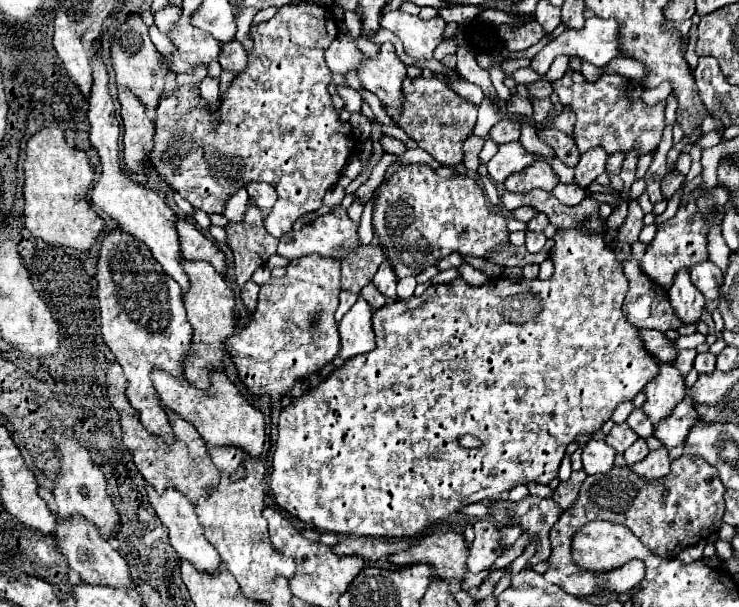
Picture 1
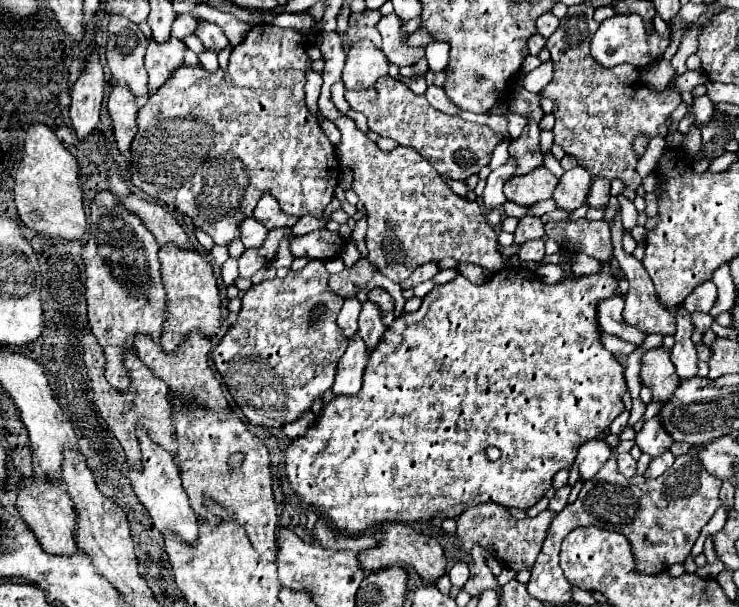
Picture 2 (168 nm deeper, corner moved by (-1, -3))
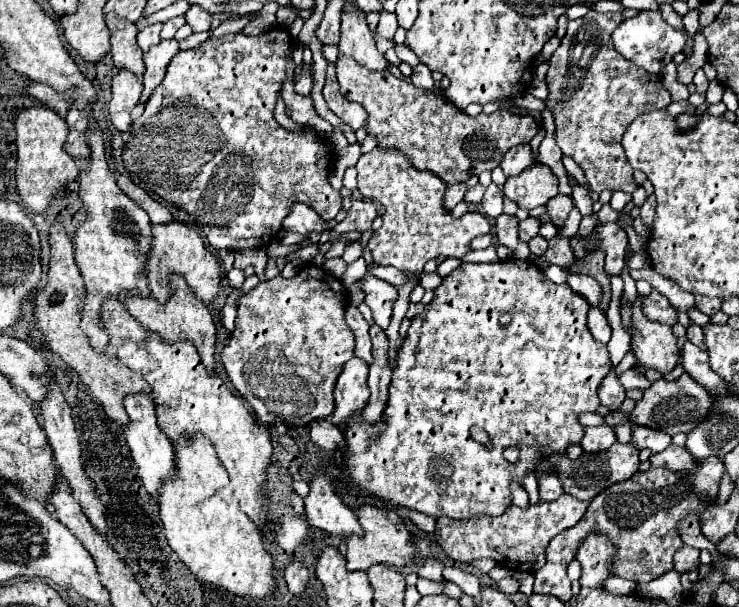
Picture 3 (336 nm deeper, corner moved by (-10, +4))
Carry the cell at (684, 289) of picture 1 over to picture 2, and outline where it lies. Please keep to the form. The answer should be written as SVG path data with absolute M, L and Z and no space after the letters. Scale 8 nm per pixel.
M679 306L679 314L677 314L677 332L675 332L675 346L671 348L671 360L677 368L677 374L681 380L693 378L697 374L697 352L695 352L695 344L691 342L691 332L693 332L693 324L689 318L689 312Z

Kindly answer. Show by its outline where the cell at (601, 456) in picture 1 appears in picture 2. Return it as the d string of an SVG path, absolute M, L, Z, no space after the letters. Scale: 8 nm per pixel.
M589 440L579 448L579 454L575 458L575 464L579 466L581 472L581 480L589 480L593 478L599 468L607 462L611 454L611 448L605 440Z

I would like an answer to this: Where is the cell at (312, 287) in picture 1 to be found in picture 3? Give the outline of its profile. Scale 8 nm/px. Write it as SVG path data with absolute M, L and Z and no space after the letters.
M308 263L304 265L304 269L300 269L292 279L284 279L282 275L274 277L274 279L268 279L268 281L260 281L252 291L248 291L246 295L242 295L240 299L240 305L238 305L238 317L236 317L236 329L232 331L230 335L230 341L224 345L222 349L222 363L224 363L224 369L232 381L232 385L238 389L238 393L252 405L258 421L264 421L264 423L272 423L272 421L282 421L286 425L308 425L310 421L314 419L324 419L328 417L332 411L334 411L334 385L336 385L336 377L340 375L340 369L342 365L354 357L354 333L352 329L348 329L346 321L344 321L344 311L346 311L346 301L344 301L344 291L336 293L332 287L330 287L330 275Z

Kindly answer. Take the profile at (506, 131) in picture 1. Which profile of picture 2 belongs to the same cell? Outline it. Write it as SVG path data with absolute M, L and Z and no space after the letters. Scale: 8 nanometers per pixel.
M429 86L425 98L427 102L431 102L431 106L435 106L443 114L459 114L459 108L445 96L445 90L439 86Z

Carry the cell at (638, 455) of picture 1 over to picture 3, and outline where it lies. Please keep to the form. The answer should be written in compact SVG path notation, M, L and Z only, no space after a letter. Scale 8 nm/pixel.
M616 443L616 445L612 445L612 449L598 453L598 455L596 453L582 453L576 461L570 461L568 457L560 457L560 461L550 461L550 463L554 465L556 475L562 481L562 487L566 493L580 497L582 501L590 501L596 493L604 491L608 485L632 477L638 471L640 459L638 459L638 449L634 445Z

